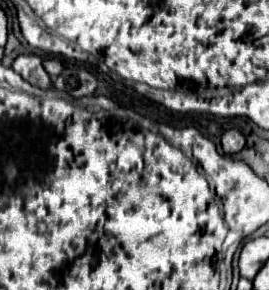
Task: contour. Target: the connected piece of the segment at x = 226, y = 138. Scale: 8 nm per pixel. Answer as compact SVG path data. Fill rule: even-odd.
M228 130L222 134L222 150L226 154L236 154L246 146L246 140L240 130Z

